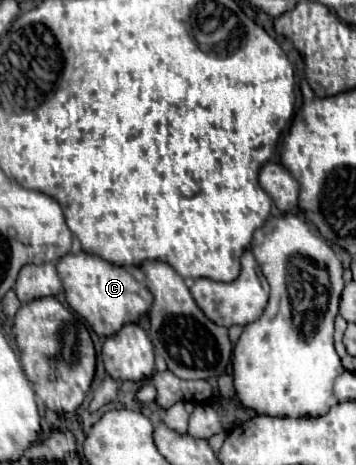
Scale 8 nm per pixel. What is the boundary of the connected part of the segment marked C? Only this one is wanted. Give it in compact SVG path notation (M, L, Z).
M89 253L65 255L57 265L69 307L81 315L99 337L117 335L125 323L139 323L153 305L151 291L141 285L127 267L115 267Z

